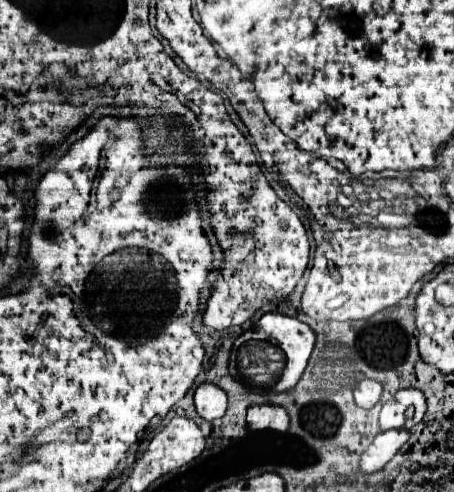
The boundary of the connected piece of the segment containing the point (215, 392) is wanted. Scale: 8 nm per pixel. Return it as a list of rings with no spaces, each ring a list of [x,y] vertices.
[[[205,382],[195,390],[195,406],[197,414],[205,420],[221,418],[227,410],[227,394],[215,384]]]

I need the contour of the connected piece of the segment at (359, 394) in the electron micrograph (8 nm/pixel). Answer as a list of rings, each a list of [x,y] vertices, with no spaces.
[[[365,378],[355,386],[355,402],[361,408],[373,408],[379,402],[381,392],[383,392],[383,388],[377,380],[367,380]]]

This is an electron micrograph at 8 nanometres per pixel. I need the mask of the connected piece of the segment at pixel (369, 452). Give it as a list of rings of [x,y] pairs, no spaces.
[[[409,430],[379,432],[373,444],[361,456],[361,472],[365,474],[379,472],[399,452],[399,448],[409,440],[409,434],[411,434]]]

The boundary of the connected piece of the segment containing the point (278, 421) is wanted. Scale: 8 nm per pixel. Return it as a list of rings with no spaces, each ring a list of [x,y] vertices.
[[[261,404],[251,406],[247,410],[247,424],[249,430],[275,430],[275,432],[287,432],[289,428],[289,414],[283,406],[275,404]]]

